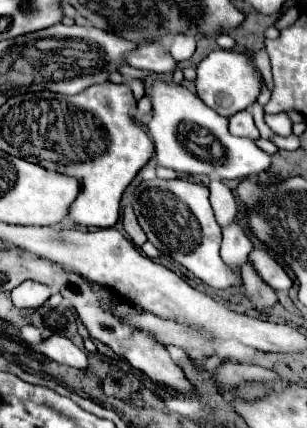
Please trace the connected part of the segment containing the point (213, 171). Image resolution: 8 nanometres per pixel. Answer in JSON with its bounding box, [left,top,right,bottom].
[147,81,271,179]

